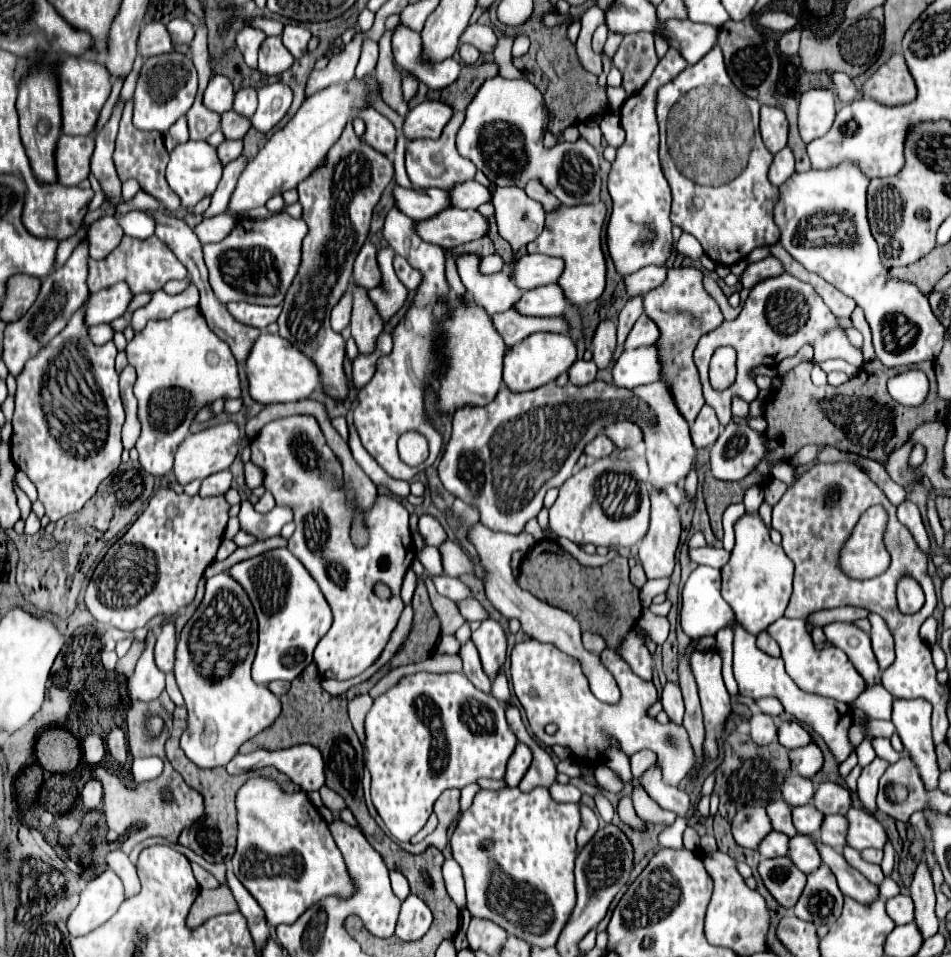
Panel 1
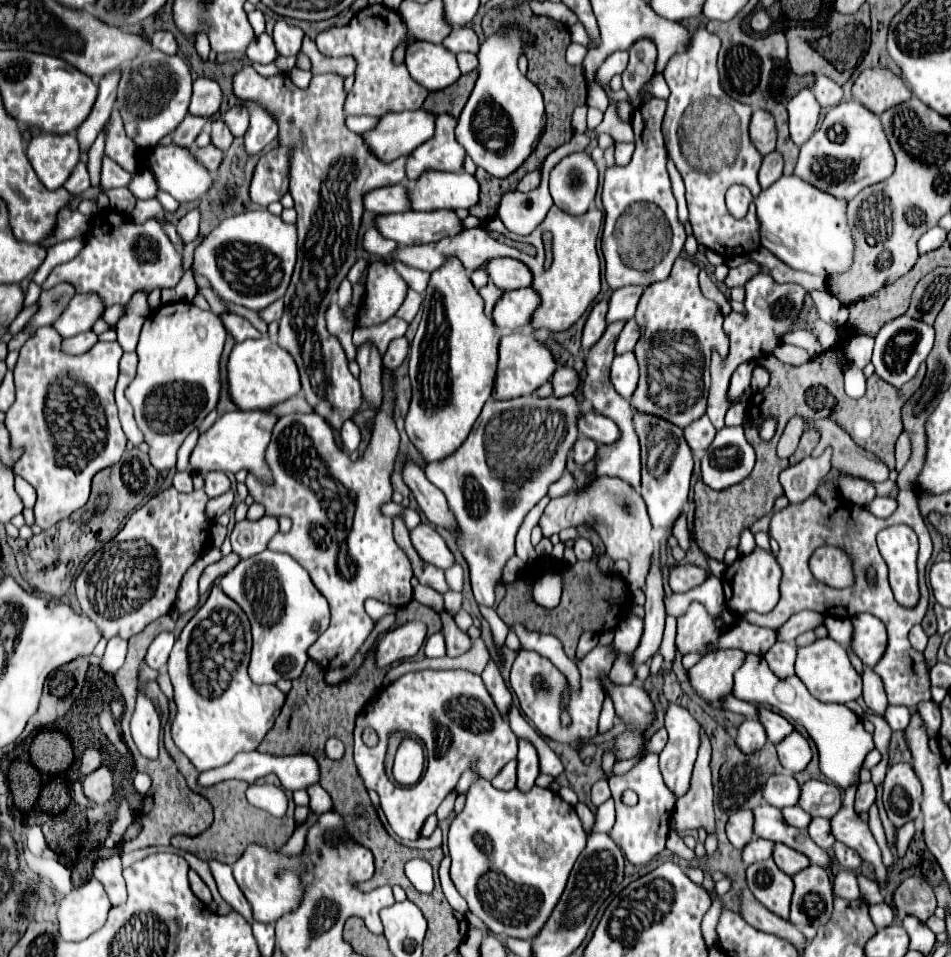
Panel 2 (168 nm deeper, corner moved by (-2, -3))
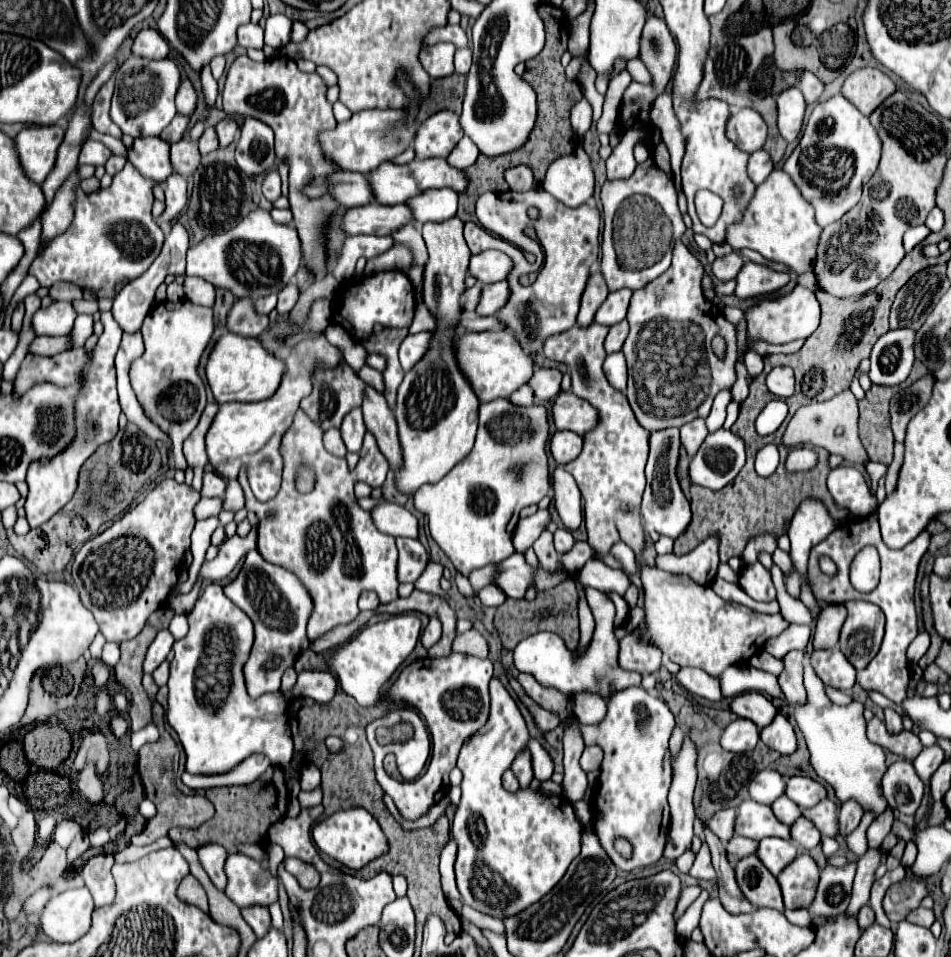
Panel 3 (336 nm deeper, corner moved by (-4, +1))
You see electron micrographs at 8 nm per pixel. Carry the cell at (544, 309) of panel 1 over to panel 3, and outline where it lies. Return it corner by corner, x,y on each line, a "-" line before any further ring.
506,282
484,284
482,292
480,292
480,302
476,306
476,314
478,316
492,316
494,310
498,310
498,306
502,306
506,302
506,294
510,294

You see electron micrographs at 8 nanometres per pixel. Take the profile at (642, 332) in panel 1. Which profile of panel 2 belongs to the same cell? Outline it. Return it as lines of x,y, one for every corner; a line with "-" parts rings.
630,318
616,342
616,354
624,354
624,352
632,352
636,342
640,340
640,326
636,324
634,318

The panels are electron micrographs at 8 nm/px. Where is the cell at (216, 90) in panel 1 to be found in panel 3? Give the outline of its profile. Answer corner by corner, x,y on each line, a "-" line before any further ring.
182,76
182,80
180,80
174,102
176,102
178,114
184,114
184,116
192,114
192,110
196,106
196,92
194,92
194,88
192,88
192,84
190,84
190,80
186,76

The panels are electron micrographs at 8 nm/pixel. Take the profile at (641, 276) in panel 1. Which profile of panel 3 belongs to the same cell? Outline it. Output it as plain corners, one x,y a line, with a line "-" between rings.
632,290
610,292
608,298
602,302
602,306
596,310
594,322
602,326
614,326
616,322
622,322
626,318
630,296
632,296

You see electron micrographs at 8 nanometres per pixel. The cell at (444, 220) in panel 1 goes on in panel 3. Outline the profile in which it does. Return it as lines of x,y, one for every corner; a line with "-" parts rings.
370,202
368,206
356,206
344,212
340,220
340,230
346,236
356,234
374,234
388,236
410,220
410,210
402,204
398,206
378,206

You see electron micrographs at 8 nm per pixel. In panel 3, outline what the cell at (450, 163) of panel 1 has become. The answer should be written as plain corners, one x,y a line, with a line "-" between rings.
440,110
418,126
414,138
416,158
446,158
462,136
460,118
450,110

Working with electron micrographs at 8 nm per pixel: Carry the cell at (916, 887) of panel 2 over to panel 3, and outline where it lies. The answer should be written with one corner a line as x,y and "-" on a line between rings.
914,876
904,878
898,884
892,884
882,900
882,908
890,922
900,922
906,918
906,914
920,906
920,900
926,896
924,880
918,880

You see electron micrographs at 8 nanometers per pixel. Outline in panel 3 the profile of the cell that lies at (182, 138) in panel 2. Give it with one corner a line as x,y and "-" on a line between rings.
176,114
176,116
174,116
174,120
166,126
166,130
162,130
162,134
160,134
160,136
162,136
162,140
164,140
164,142
174,144
174,142
178,142
180,138
184,138
186,130
188,130
188,116

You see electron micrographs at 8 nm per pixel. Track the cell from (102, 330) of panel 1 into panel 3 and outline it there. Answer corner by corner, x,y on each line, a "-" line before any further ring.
36,336
28,346
28,352
38,356
52,356
52,354
64,352
66,344
68,344
66,336

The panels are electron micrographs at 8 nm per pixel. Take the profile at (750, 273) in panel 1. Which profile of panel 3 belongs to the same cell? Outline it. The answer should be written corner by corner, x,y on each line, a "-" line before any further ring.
736,252
720,256
712,262
712,274
722,282
734,280
734,274
738,274
740,268
742,268
742,258

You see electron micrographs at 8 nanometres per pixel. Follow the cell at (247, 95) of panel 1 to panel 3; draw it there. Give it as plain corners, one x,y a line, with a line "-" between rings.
224,118
216,124
216,134
218,134
220,148
226,148
228,144
234,142
234,138
238,134
238,124
232,118

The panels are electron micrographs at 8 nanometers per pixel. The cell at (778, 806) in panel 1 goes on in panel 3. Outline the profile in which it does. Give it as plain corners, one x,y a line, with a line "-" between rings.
746,800
736,808
734,834
746,836
750,840
760,842
766,836
778,836
790,840
790,826
778,822
770,810
770,806
762,806
758,802

